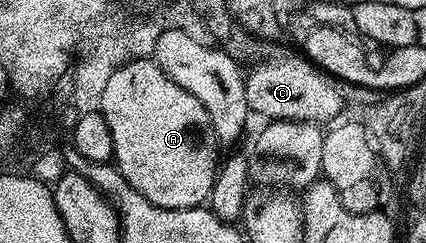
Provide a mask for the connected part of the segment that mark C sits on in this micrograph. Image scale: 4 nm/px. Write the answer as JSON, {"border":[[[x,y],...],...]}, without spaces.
{"border":[[[287,54],[284,58],[271,58],[268,62],[257,63],[252,70],[248,69],[245,74],[247,105],[256,115],[267,120],[328,124],[345,105],[344,95],[340,91],[338,94],[330,86],[331,82],[322,70],[312,65],[306,57],[298,57]]]}

